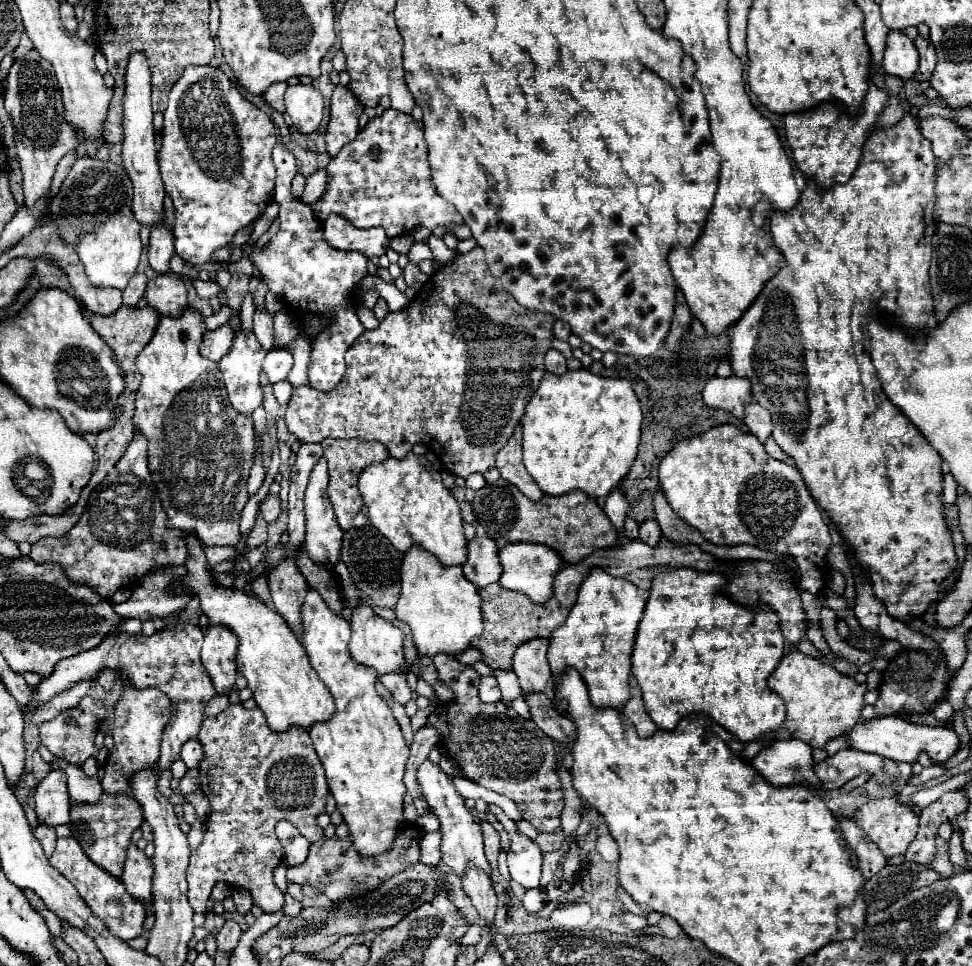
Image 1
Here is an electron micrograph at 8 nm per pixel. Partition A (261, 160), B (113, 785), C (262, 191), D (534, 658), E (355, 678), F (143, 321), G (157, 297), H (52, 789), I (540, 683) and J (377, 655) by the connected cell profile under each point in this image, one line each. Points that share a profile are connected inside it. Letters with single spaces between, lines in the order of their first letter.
A C
B
D I
E
F
G
H
J

